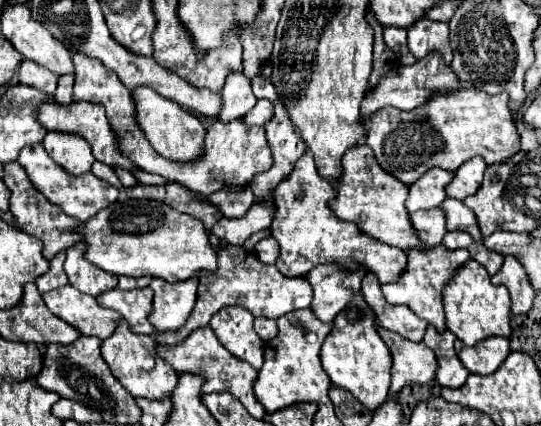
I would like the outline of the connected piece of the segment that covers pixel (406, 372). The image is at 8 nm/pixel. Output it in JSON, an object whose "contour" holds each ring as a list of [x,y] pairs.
{"contour":[[[379,326],[379,334],[383,338],[383,342],[389,346],[391,354],[393,354],[393,370],[391,370],[391,396],[397,394],[403,386],[407,384],[427,384],[431,380],[435,380],[435,372],[437,372],[437,358],[435,352],[431,348],[427,348],[423,342],[409,342],[405,338],[401,338],[399,334],[393,334],[389,330],[381,330]]]}

